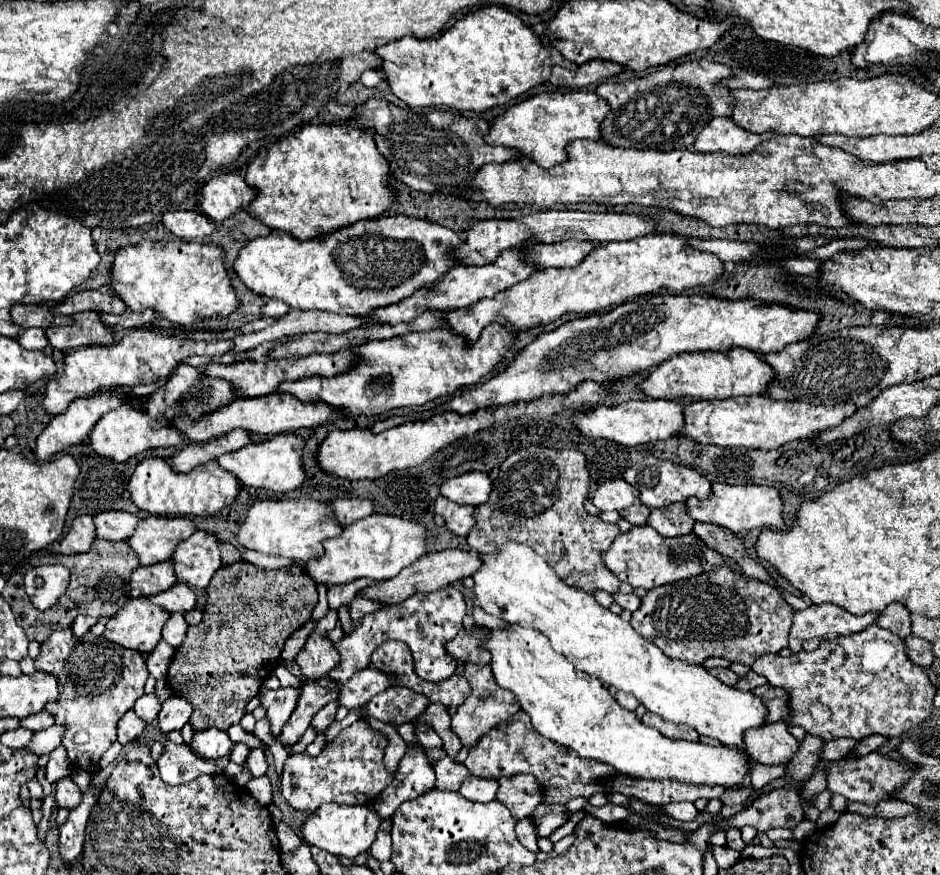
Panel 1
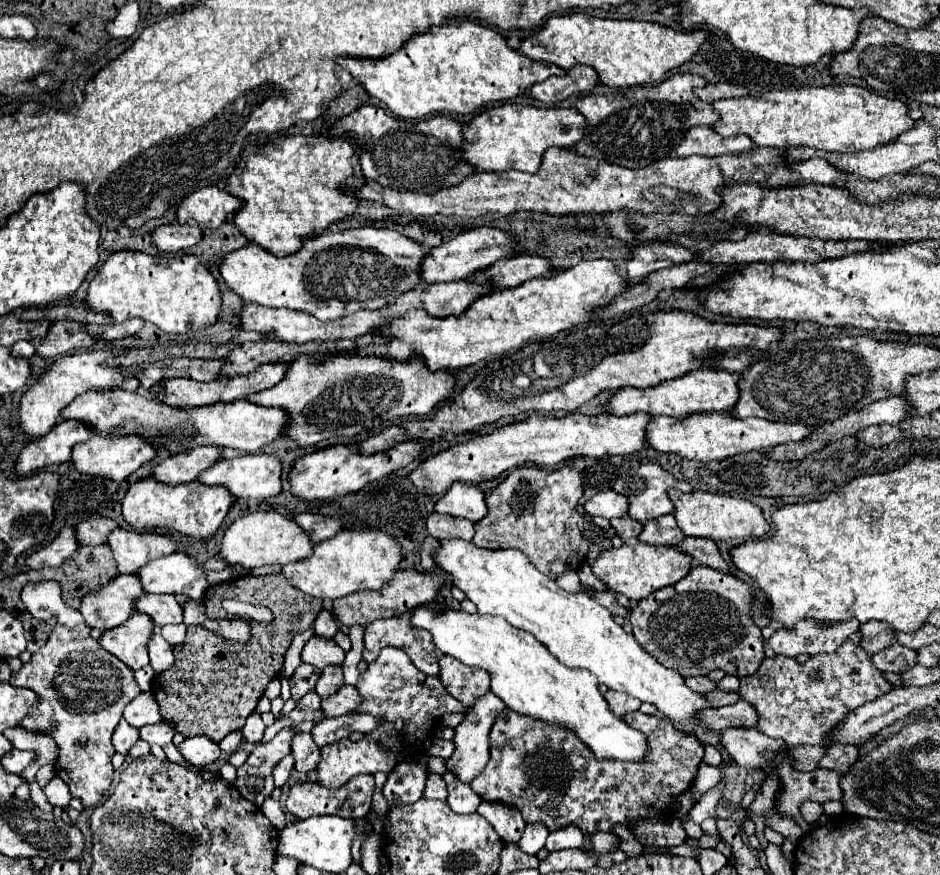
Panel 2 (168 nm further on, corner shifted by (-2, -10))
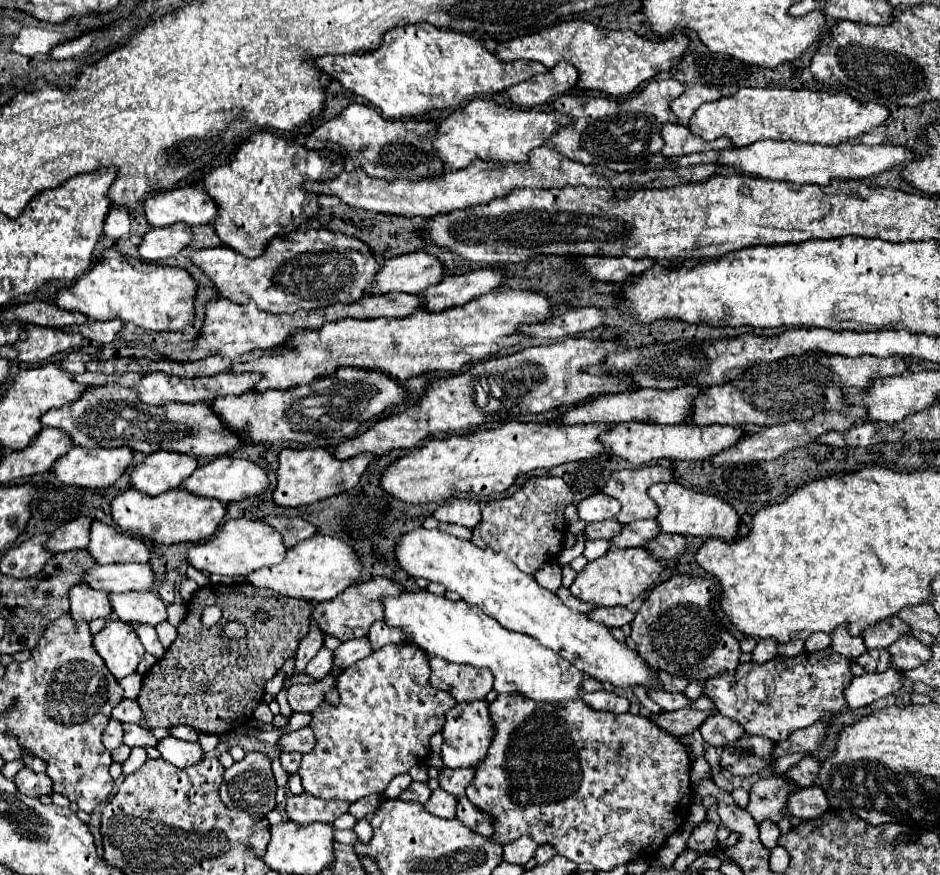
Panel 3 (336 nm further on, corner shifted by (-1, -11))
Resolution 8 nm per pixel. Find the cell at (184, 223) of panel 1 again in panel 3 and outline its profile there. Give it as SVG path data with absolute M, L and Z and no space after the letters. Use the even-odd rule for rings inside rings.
M173 223L169 227L151 229L143 235L141 245L137 247L141 261L159 261L169 255L179 253L191 243L191 227L185 223Z

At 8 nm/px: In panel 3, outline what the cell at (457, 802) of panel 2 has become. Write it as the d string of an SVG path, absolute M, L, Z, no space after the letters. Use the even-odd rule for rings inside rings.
M435 789L429 797L429 801L423 805L429 813L437 815L437 817L445 817L445 819L453 819L455 817L455 807L457 807L457 799L449 797L449 793L443 793L443 789Z

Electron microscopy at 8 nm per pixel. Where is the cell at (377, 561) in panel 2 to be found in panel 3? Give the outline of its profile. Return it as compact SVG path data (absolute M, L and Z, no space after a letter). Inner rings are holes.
M313 535L295 547L287 549L285 559L279 565L263 567L245 577L247 583L271 589L275 593L305 599L305 601L327 601L343 593L361 577L361 563L357 553L341 539L327 535Z

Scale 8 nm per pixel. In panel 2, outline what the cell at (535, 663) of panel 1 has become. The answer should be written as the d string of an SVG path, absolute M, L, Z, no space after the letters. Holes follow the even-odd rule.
M418 606L412 624L428 630L440 652L458 658L466 666L480 666L490 674L490 690L514 712L558 724L574 732L596 756L596 760L620 760L642 764L650 750L646 736L624 724L616 716L598 690L598 680L580 668L566 668L560 664L542 642L532 634L510 626L502 618L466 614L462 610L448 610L434 614Z

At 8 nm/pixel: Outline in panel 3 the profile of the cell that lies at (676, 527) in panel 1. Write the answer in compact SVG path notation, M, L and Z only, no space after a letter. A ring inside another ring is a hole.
M647 519L647 521L631 521L629 525L623 525L621 533L615 535L609 543L611 547L643 547L649 539L653 539L657 535L657 521L655 519Z

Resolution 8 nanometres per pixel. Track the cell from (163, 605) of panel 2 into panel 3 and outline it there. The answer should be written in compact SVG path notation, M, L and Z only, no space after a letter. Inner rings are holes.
M127 591L109 595L113 613L125 623L157 625L167 619L165 603L153 591Z

